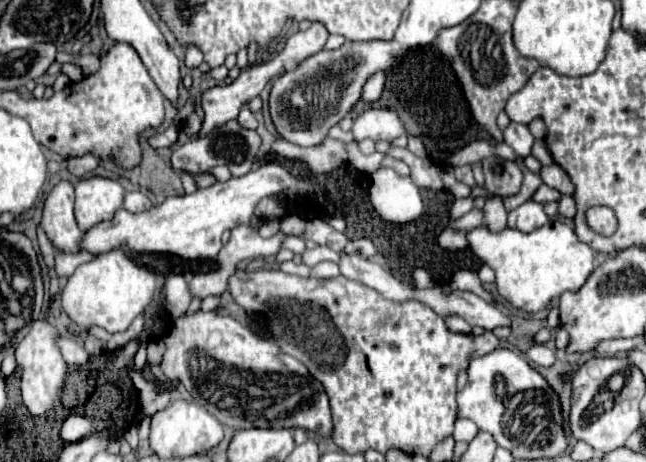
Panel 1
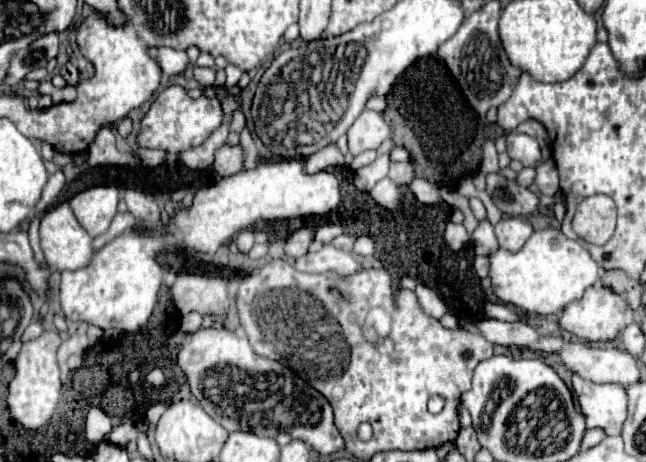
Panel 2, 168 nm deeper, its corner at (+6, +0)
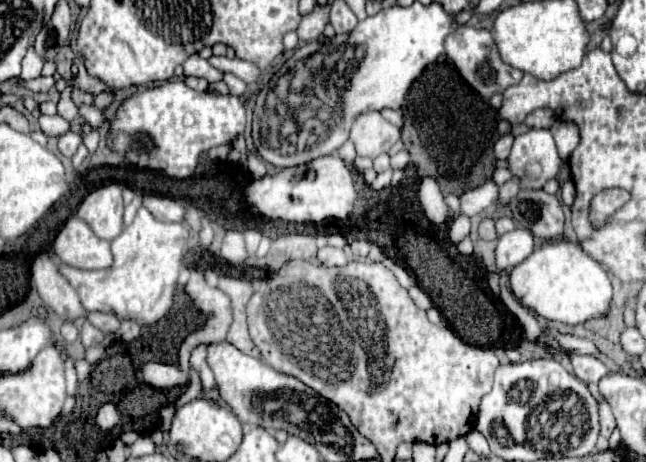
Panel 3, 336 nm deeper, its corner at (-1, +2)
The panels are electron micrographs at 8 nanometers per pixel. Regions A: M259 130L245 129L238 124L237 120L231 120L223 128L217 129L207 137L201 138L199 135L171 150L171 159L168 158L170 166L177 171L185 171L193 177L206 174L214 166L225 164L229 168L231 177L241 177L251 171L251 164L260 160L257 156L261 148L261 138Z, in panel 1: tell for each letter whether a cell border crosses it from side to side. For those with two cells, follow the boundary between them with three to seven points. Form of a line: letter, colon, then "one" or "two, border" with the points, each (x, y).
A: one

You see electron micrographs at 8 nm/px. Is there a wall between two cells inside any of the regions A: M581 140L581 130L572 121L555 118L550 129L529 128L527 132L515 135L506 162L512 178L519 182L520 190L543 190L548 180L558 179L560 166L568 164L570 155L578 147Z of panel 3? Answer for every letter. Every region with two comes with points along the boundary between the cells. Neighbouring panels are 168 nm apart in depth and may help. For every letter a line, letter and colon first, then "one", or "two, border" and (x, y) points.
A: two, border (549, 129), (558, 155), (564, 164)

